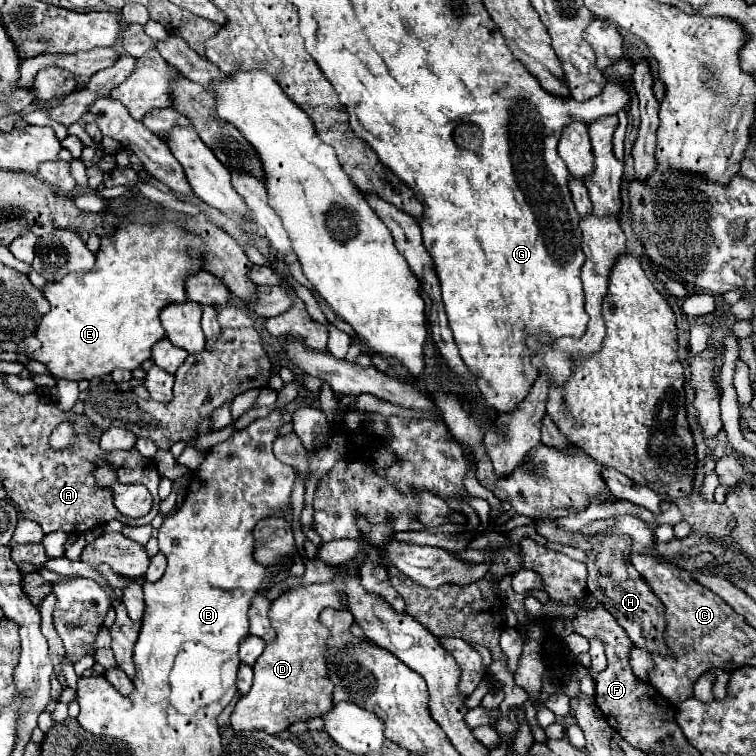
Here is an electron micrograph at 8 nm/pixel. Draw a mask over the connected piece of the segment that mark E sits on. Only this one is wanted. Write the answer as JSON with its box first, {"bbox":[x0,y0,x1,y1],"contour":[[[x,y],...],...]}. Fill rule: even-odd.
{"bbox":[31,201,203,379],"contour":[[[139,201],[133,205],[133,213],[141,213],[139,223],[129,223],[117,227],[115,233],[101,237],[101,247],[97,251],[97,263],[87,273],[67,275],[59,283],[47,283],[45,297],[51,303],[51,311],[45,313],[37,327],[37,337],[41,339],[43,347],[39,353],[33,353],[31,359],[41,361],[47,365],[53,377],[63,379],[95,379],[105,377],[113,369],[137,369],[143,361],[151,357],[151,347],[165,337],[163,325],[159,321],[159,313],[163,307],[171,303],[185,303],[189,301],[185,283],[191,275],[203,269],[203,257],[193,257],[187,253],[187,247],[201,249],[201,237],[183,229],[183,225],[169,221],[169,223],[145,223],[153,215],[163,215],[165,209],[153,201]]]}

